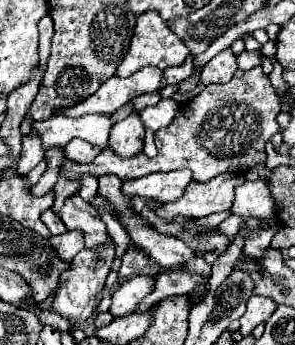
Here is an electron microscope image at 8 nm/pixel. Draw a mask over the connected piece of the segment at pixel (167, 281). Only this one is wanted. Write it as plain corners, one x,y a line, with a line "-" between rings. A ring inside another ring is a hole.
163,271
159,277
157,277
157,283
155,283
155,291
151,295
143,298
136,307
136,312
145,312
151,305
161,301
163,297
169,297
169,295
179,295
179,293
193,293
195,287
199,287
203,279
197,275
197,273
175,273
175,271

